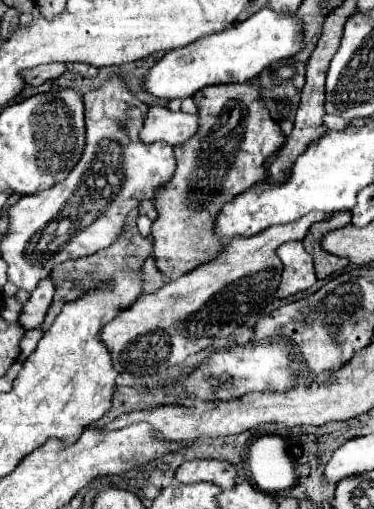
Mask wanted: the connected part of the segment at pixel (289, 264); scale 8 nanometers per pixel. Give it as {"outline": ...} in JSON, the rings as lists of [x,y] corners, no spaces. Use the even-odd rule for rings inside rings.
{"outline":[[[286,242],[278,248],[278,256],[284,264],[282,280],[278,284],[278,298],[292,296],[296,292],[308,290],[316,282],[312,256],[304,250],[302,242]]]}

